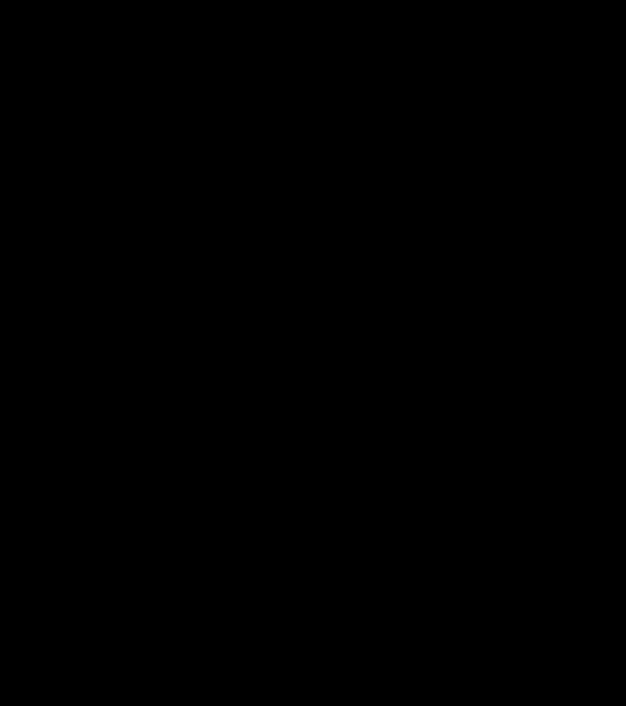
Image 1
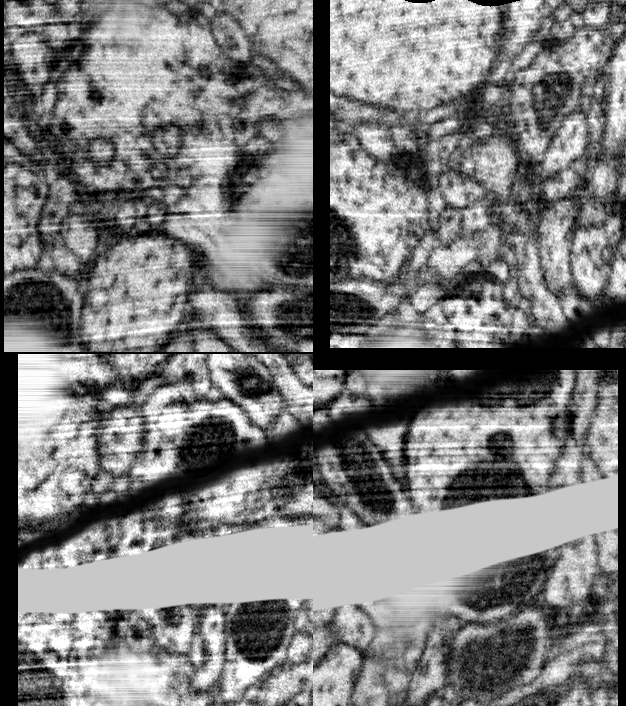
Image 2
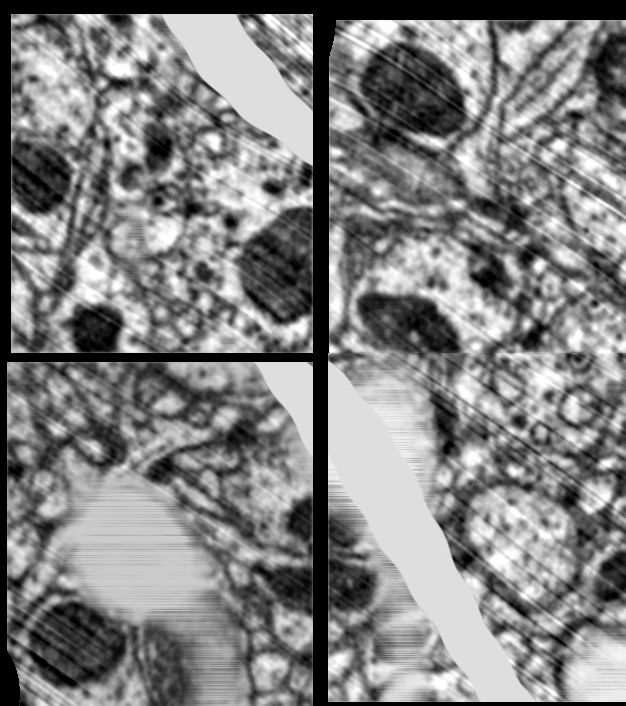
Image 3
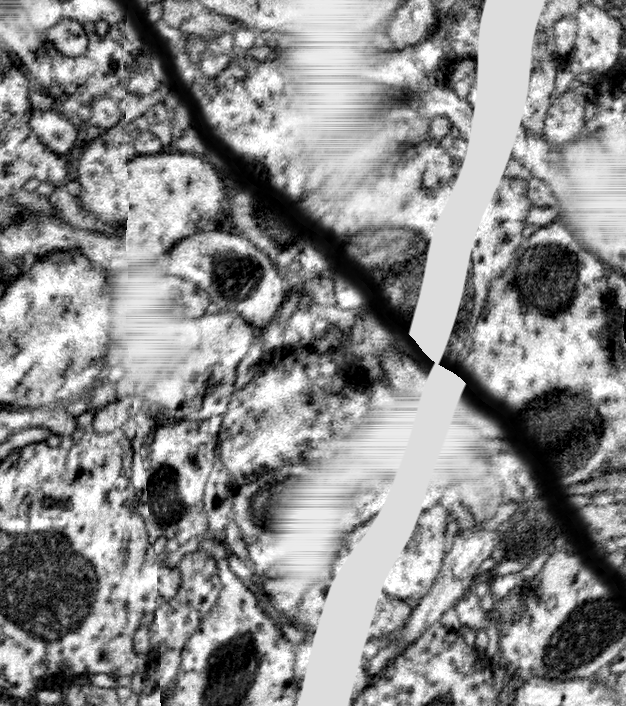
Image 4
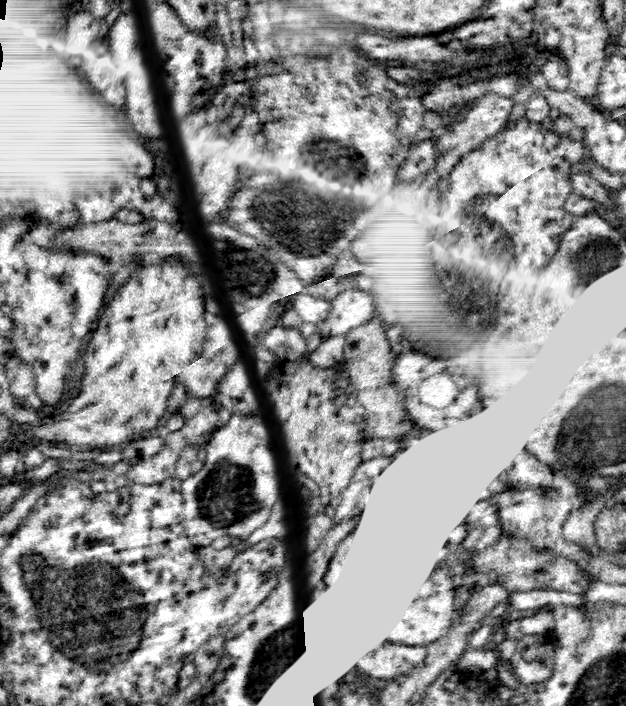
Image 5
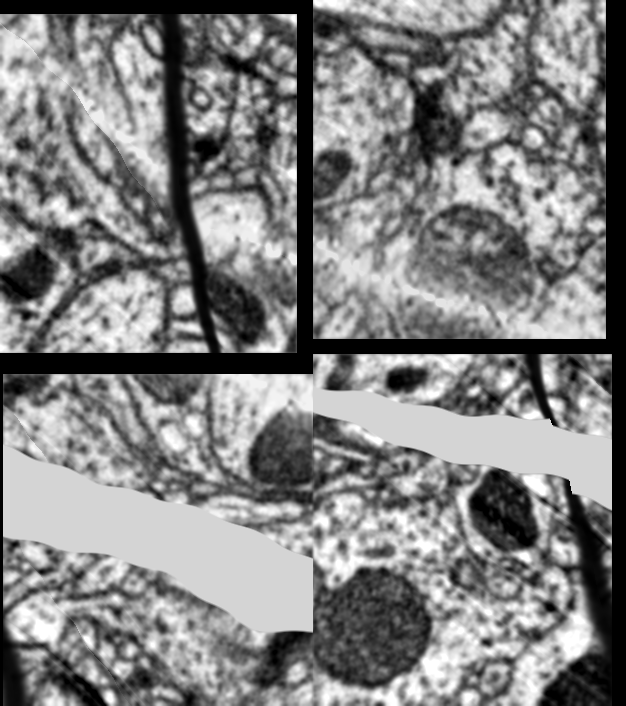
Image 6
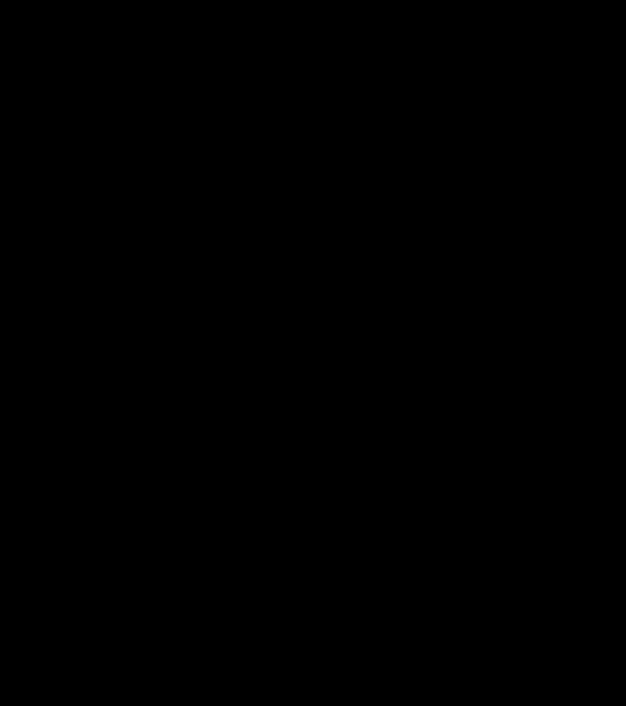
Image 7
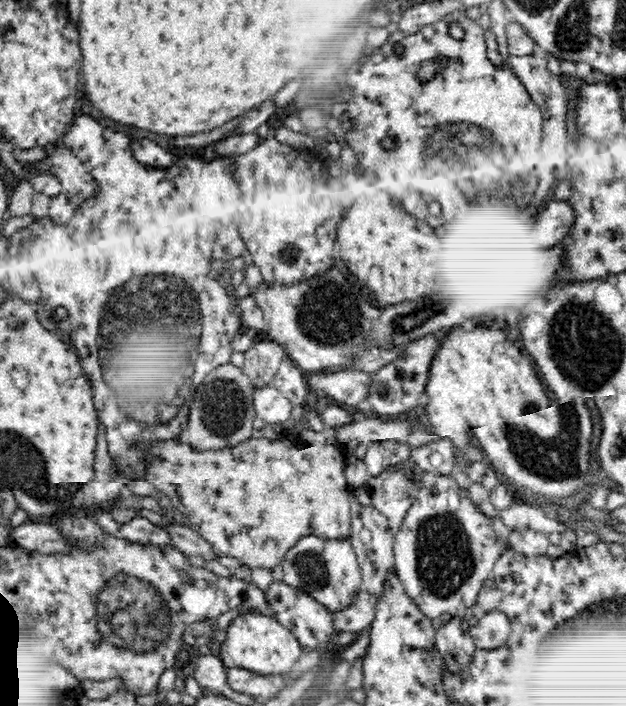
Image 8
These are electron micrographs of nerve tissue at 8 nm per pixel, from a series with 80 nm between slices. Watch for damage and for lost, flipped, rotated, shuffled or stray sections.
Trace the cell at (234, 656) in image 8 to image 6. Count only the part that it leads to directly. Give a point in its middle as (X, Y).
(37, 621)

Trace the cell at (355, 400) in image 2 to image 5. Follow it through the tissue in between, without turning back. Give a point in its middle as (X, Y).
(351, 309)

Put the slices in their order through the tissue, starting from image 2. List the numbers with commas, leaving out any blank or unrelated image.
2, 3, 4, 5, 6, 8

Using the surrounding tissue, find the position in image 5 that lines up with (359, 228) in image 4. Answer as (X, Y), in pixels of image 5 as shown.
(471, 208)

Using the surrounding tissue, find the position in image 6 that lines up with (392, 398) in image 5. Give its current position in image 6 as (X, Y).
(141, 435)

